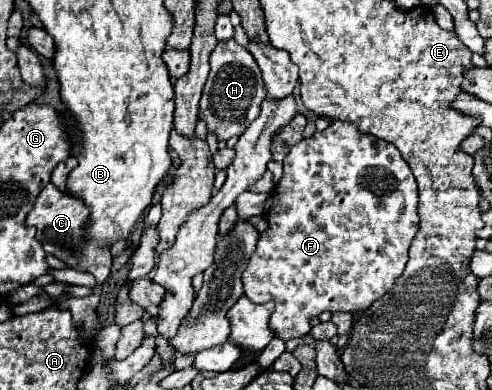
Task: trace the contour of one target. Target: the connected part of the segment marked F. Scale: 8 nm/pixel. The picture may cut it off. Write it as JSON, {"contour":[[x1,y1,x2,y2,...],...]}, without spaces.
{"contour":[[332,120,324,132,316,132,312,138,306,138,300,144,292,146,282,164,284,164,284,174,272,192,272,206,266,214,268,230,260,234,256,250,242,274,242,282,244,282,244,292,252,302,256,304,262,304,268,300,276,302,276,310,270,316,270,328,276,332,278,338,290,340,290,338,306,336,312,328,310,320,326,310,328,312,342,310,350,314,366,312,378,298,382,298,388,290,392,290,394,282,398,280,398,276,402,274,408,262,408,248,414,240,414,234,418,232,418,184,410,166,406,164,402,154,398,154,396,146,390,146,388,142,382,142,372,134,362,134,356,126,350,126,350,122,338,122,338,120]]}

